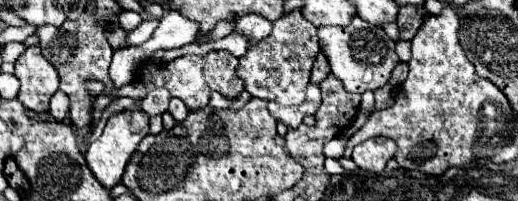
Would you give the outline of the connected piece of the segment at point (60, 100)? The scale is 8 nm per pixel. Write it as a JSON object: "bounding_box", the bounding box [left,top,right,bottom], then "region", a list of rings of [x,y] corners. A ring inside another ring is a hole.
{"bounding_box":[49,89,69,121],"region":[[[59,89],[59,91],[51,97],[51,109],[49,109],[49,113],[51,113],[57,121],[65,121],[65,119],[67,119],[67,111],[69,111],[69,97]]]}

